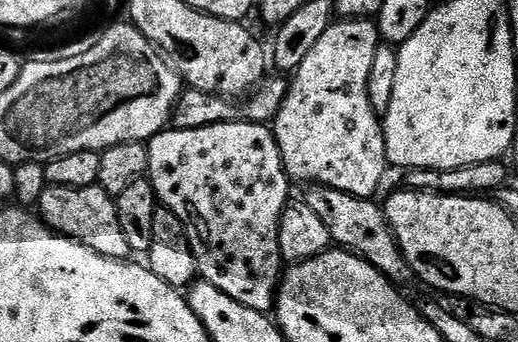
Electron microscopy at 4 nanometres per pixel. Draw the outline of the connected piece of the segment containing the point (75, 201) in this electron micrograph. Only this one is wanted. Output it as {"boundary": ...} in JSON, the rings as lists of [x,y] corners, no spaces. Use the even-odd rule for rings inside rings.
{"boundary":[[[48,184],[39,197],[37,214],[56,234],[65,234],[101,256],[120,260],[132,257],[129,240],[125,240],[125,232],[121,232],[121,220],[117,220],[115,199],[97,184],[85,188],[65,188]]]}

